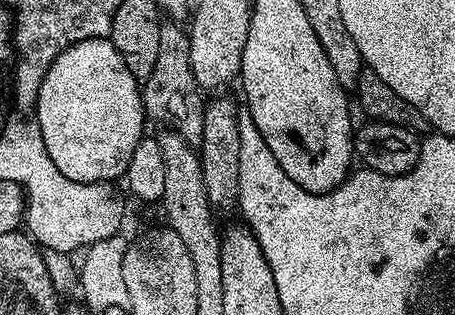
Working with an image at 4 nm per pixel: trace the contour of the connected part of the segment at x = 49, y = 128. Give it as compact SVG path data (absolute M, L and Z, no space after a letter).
M109 38L85 39L61 51L41 82L34 113L52 163L64 177L80 184L115 182L123 178L132 153L146 131L139 80L127 69L123 55Z

